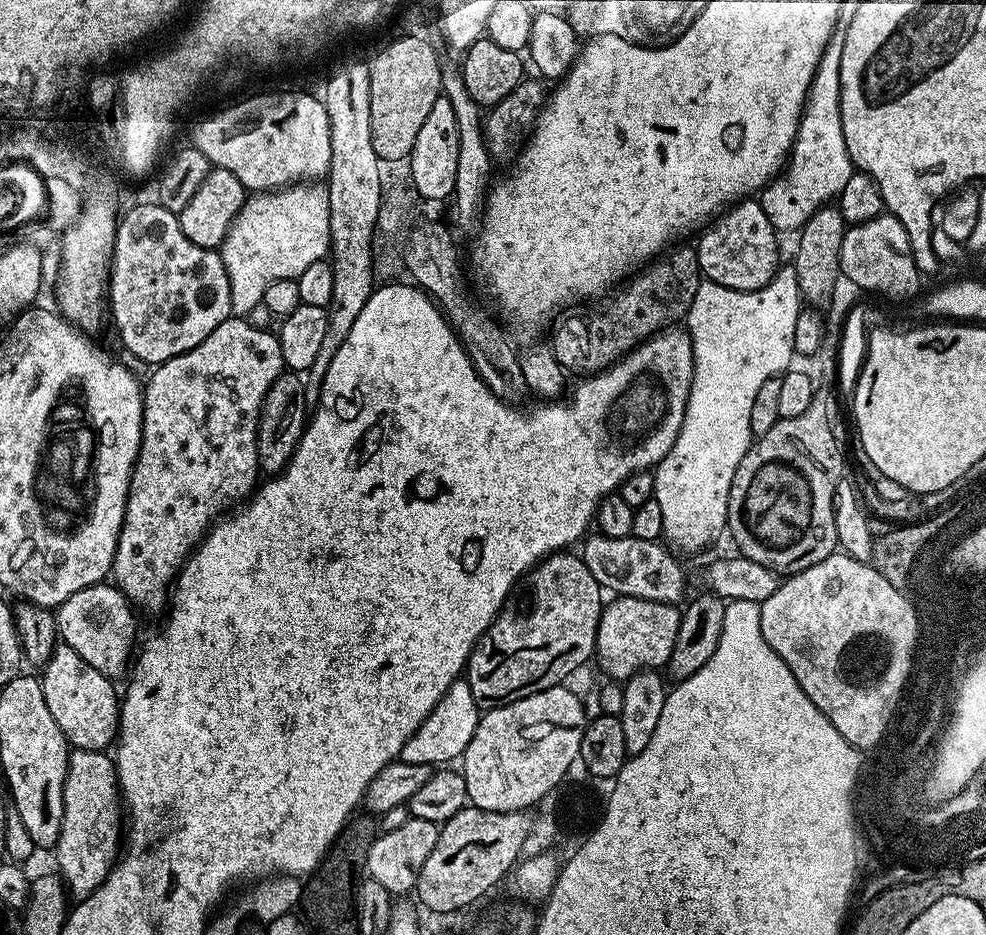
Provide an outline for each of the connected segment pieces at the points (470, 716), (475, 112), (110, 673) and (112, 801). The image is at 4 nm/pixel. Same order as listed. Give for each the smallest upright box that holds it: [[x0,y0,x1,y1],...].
[[399,679,482,766],[442,71,490,229],[55,582,137,678],[54,748,122,901]]

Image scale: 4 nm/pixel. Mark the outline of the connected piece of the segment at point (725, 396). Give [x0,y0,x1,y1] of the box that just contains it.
[654,266,802,552]

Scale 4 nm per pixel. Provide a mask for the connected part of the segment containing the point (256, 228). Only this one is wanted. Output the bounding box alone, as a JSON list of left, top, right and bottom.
[218,182,330,314]

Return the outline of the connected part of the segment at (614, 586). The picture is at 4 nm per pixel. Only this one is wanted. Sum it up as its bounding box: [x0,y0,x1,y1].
[578,535,685,605]

